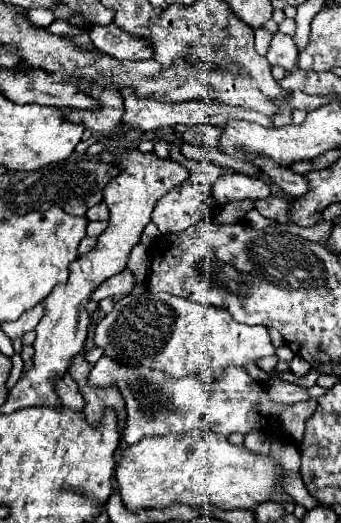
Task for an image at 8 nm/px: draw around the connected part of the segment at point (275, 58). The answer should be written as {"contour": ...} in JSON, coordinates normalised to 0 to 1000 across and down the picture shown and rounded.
{"contour":[[[804,63],[786,105],[780,105],[792,124],[821,124],[839,136],[856,136],[874,120],[874,90],[862,82],[862,71],[833,67],[833,63]]]}

